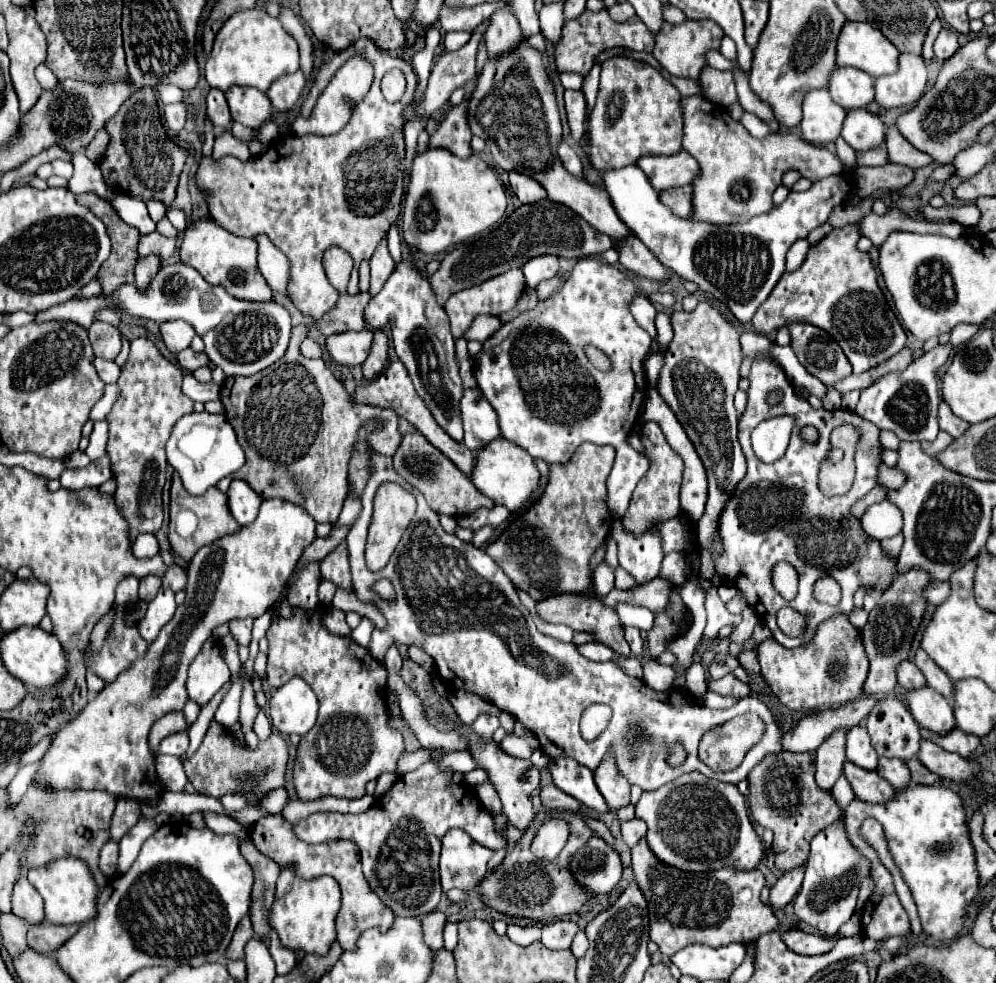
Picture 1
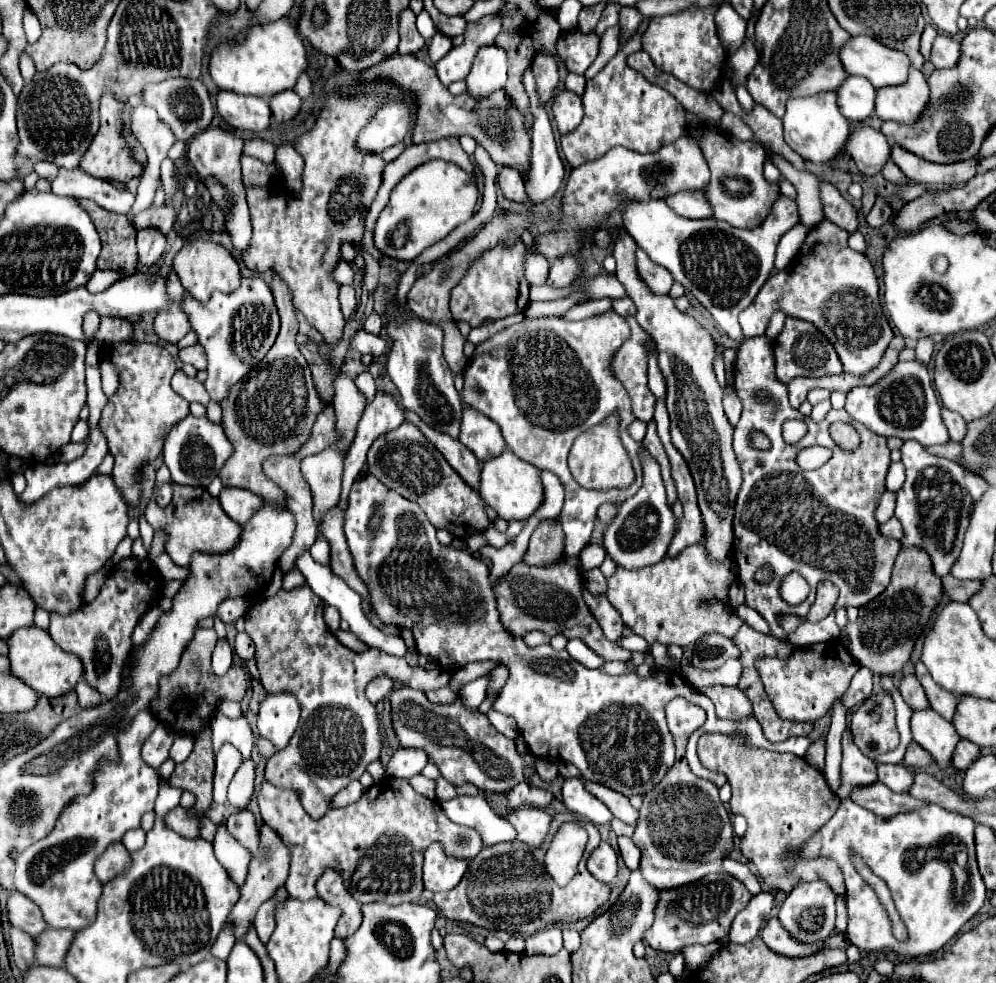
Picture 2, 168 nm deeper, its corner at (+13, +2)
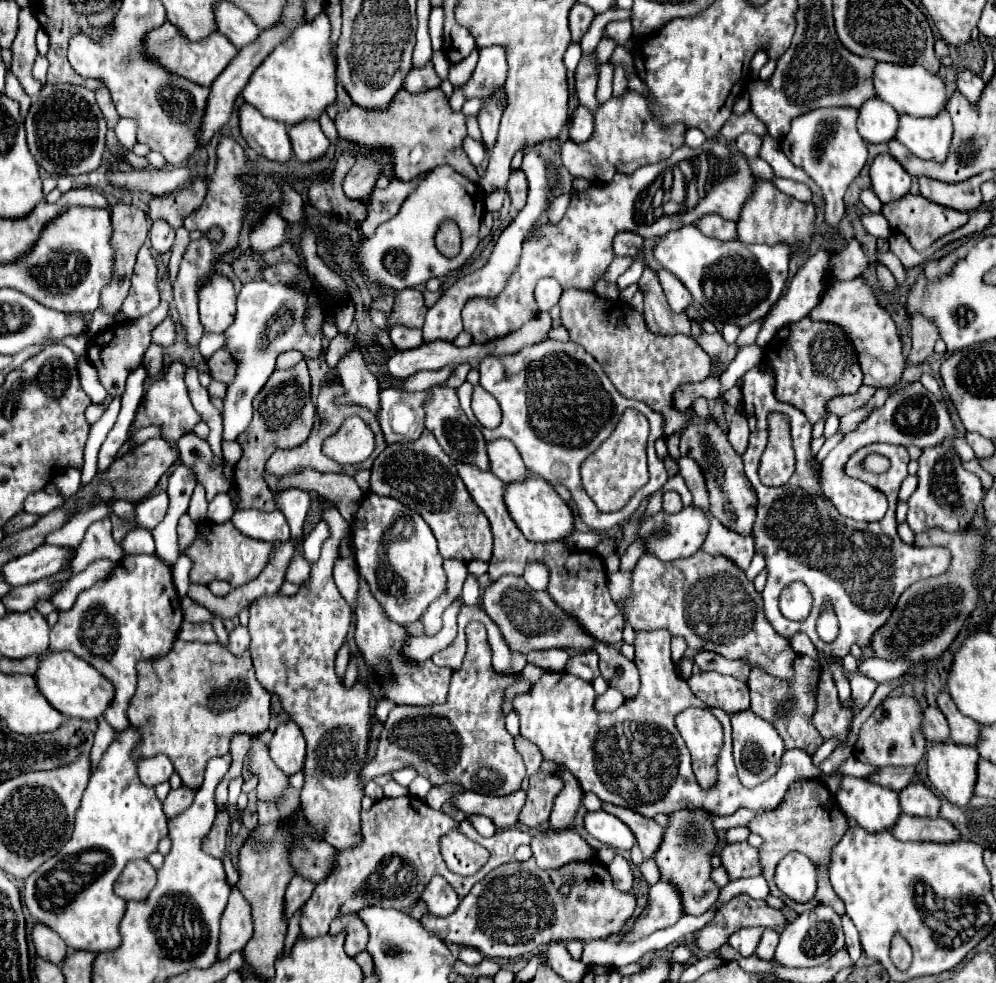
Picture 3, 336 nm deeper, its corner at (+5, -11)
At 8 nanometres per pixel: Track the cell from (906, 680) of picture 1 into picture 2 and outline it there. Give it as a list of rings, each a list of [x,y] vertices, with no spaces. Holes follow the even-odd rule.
[[[904,675],[900,685],[898,685],[898,691],[902,693],[902,697],[910,705],[910,709],[916,711],[916,709],[928,707],[928,699],[924,695],[924,689],[922,689],[920,681],[914,675]]]

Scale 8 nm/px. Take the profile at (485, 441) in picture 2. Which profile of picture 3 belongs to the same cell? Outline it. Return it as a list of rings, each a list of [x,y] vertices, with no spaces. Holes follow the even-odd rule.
[[[510,440],[490,442],[488,456],[490,456],[490,470],[504,484],[514,484],[514,482],[520,482],[528,476],[528,470],[524,468],[524,462],[522,462],[522,456]]]

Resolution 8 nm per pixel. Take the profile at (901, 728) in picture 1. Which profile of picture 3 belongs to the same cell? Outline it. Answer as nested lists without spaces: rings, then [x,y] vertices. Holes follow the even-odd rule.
[[[888,696],[862,724],[854,746],[856,760],[870,766],[916,766],[926,754],[928,740],[922,732],[922,708],[912,696]]]

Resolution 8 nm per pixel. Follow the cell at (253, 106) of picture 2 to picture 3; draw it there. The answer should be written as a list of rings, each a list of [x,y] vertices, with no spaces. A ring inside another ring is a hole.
[[[252,104],[240,106],[240,130],[248,146],[266,160],[284,164],[294,156],[288,126],[268,120],[256,108],[252,108]]]

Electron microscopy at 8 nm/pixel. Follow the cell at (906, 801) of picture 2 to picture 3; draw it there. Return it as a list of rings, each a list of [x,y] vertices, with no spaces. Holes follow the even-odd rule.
[[[902,814],[898,824],[892,828],[892,836],[902,842],[942,842],[948,844],[952,840],[962,840],[960,832],[944,818],[928,820],[928,818],[912,818]]]

